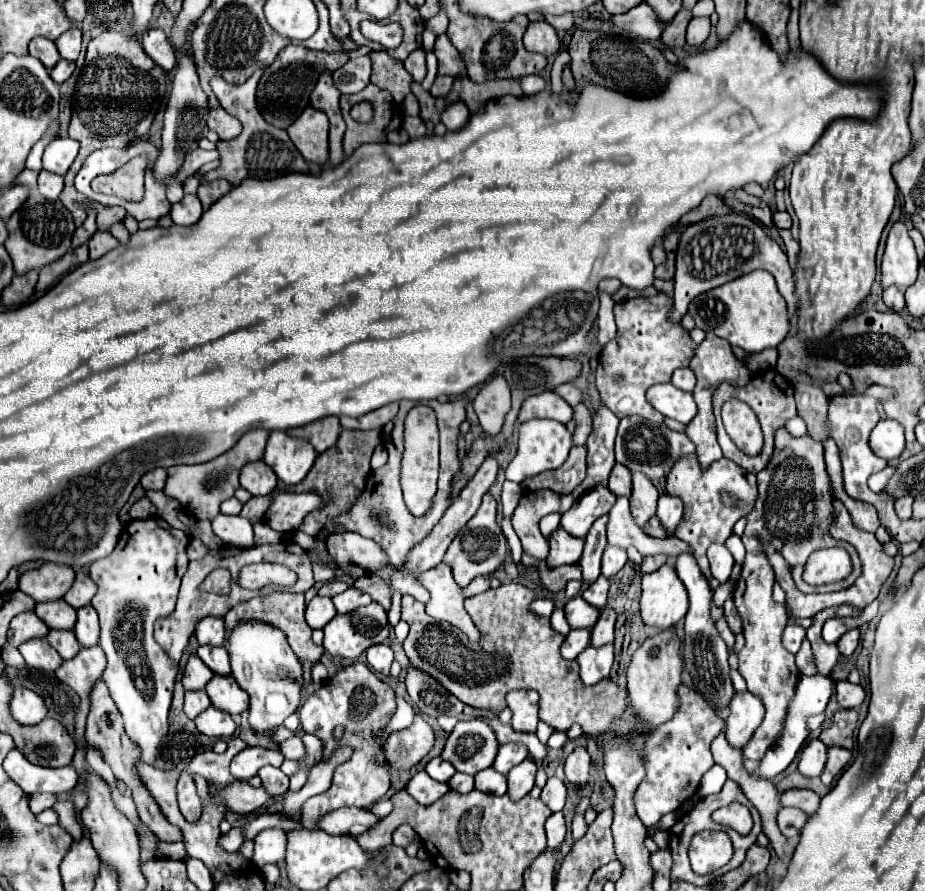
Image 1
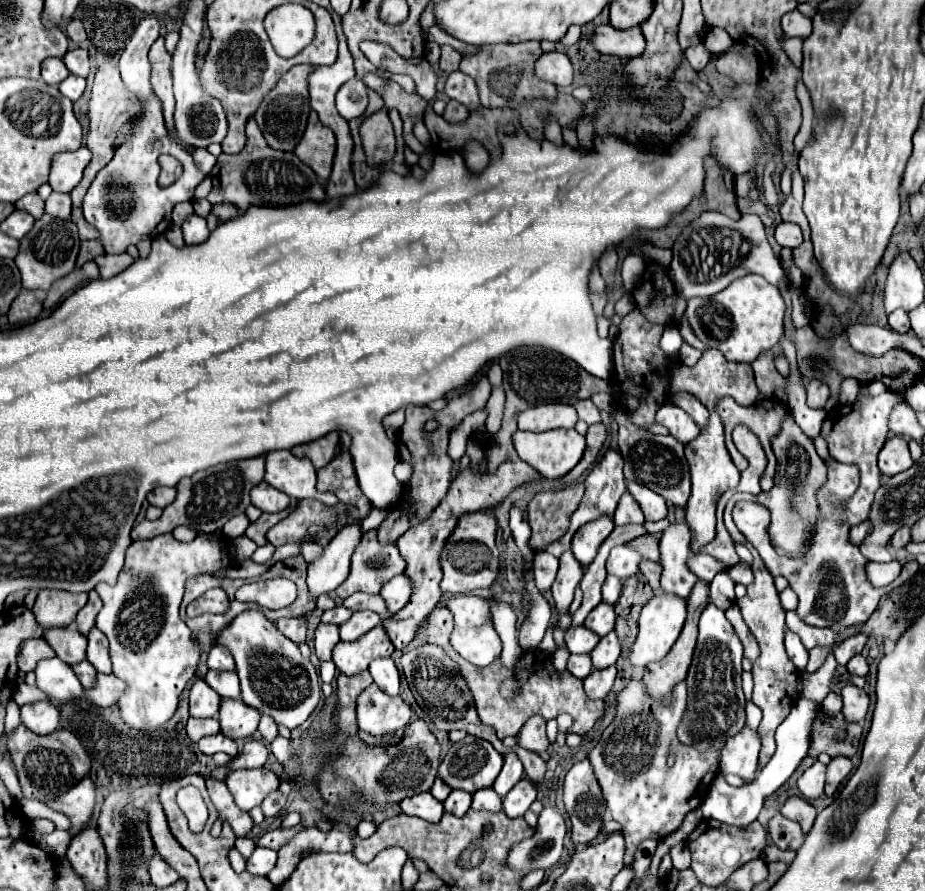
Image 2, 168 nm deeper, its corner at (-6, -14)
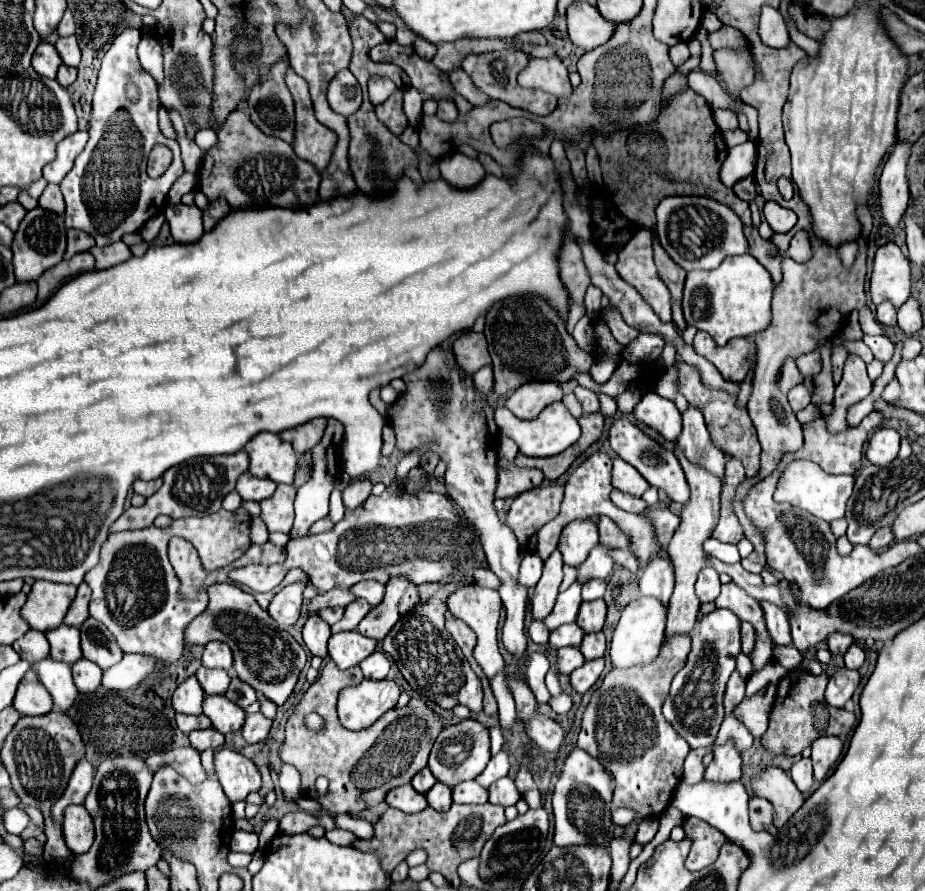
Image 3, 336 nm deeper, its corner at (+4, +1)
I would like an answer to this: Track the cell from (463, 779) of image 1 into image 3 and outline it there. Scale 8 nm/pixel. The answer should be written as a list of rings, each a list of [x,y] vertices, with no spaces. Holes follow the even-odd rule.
[[[436,782],[428,792],[426,792],[426,800],[428,804],[434,808],[434,810],[448,810],[452,806],[452,790],[442,784],[442,782]]]

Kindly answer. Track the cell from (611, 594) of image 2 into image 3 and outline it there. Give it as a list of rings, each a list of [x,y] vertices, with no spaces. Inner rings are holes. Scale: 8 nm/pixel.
[[[600,578],[588,580],[588,582],[582,586],[582,600],[602,598],[602,596],[604,596],[604,590],[606,590],[606,580],[600,580]]]

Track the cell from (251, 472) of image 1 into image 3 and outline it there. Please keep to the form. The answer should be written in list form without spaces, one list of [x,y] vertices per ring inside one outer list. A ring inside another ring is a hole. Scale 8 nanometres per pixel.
[[[244,472],[236,484],[236,490],[238,494],[244,498],[244,500],[264,500],[268,496],[274,494],[276,490],[276,484],[272,480],[266,480],[266,478],[256,478],[254,474],[250,472]]]

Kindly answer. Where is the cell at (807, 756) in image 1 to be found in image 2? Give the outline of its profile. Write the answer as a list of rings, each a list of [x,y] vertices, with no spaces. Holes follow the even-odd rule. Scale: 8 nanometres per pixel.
[[[816,761],[798,779],[798,789],[806,799],[818,799],[824,793],[824,779],[826,779],[826,765]]]

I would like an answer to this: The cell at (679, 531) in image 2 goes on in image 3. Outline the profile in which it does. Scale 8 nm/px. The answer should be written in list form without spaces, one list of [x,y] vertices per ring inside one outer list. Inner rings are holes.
[[[654,554],[640,576],[640,592],[668,604],[674,590],[674,566],[670,558]]]

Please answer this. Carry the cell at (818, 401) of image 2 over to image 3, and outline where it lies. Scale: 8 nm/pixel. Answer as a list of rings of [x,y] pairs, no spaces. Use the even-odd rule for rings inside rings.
[[[814,350],[810,354],[802,354],[798,360],[796,360],[796,366],[800,370],[800,374],[804,378],[814,378],[820,370],[822,370],[822,362],[820,362],[820,352]]]

